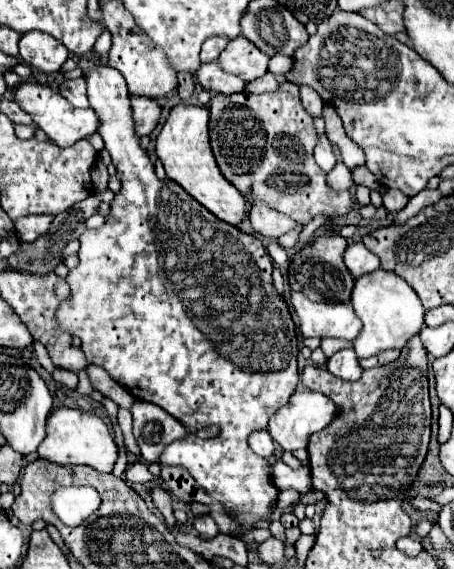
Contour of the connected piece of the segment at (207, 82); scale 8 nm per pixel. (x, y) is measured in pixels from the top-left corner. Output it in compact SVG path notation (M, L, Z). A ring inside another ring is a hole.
M218 61L202 63L202 65L198 67L198 71L194 73L194 77L196 77L196 83L198 83L202 89L216 91L216 93L224 93L224 95L244 91L244 87L246 87L246 83L244 83L240 77L224 73L224 71L220 69Z

